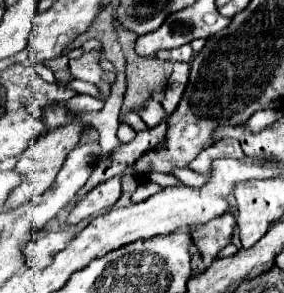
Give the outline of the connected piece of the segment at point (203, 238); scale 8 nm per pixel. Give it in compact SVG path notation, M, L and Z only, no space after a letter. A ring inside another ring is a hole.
M225 213L225 217L217 217L207 225L193 225L191 235L195 237L195 247L205 259L217 259L217 255L227 247L233 239L235 217Z

